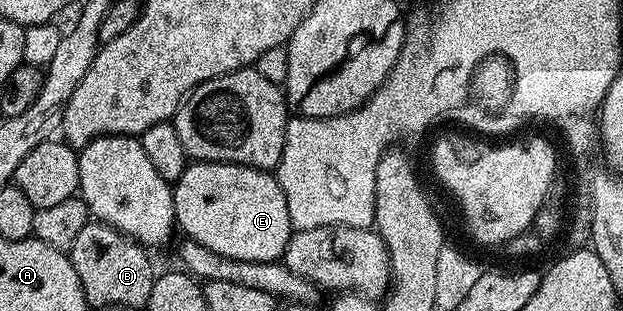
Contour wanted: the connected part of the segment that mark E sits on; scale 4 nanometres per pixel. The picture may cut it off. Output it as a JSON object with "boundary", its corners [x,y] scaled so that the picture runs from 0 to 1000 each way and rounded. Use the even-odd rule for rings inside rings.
{"boundary":[[[311,518],[299,531],[294,566],[278,598],[278,653],[289,749],[297,765],[339,797],[352,823],[385,842],[441,842],[456,820],[464,762],[474,743],[461,682],[461,630],[430,547],[409,547],[406,534],[380,534],[376,521]]]}

